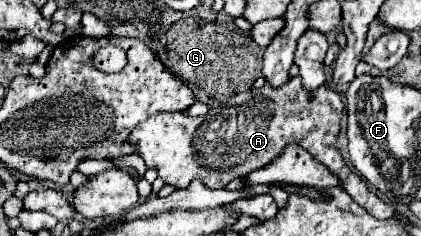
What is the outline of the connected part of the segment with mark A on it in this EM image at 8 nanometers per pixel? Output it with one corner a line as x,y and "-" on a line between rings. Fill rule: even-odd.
297,76
279,88
265,82
261,88
237,92
231,100
211,108
205,116
191,118
183,112
153,114
137,124
137,128
129,134
129,144
133,144
135,154
145,160
147,168
155,168
159,172
159,178
165,184
187,188
191,180
201,180
213,190
225,188
233,178
247,176
253,170
271,164
289,144
297,144
329,168
339,178
343,190
371,216
391,218
395,216
395,208
375,196
369,186
343,162
337,148
343,108
341,96
333,88
321,86
307,92
-
233,134
237,136
237,142
233,142

